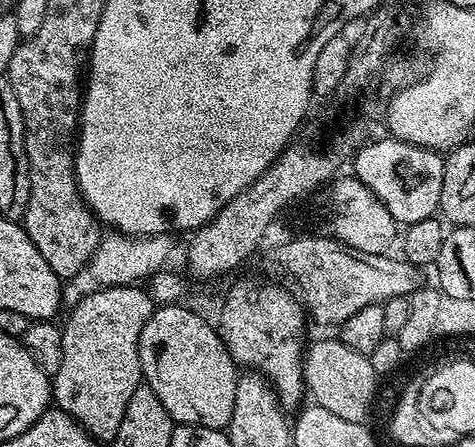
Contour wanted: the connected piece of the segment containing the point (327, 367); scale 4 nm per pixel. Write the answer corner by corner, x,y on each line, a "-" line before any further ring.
340,339
318,341
309,346
304,357
304,389
312,396
313,404
348,419
348,423
363,423
370,413
370,404
374,401
374,388
380,381
379,374
374,372
369,356
360,351
352,351

